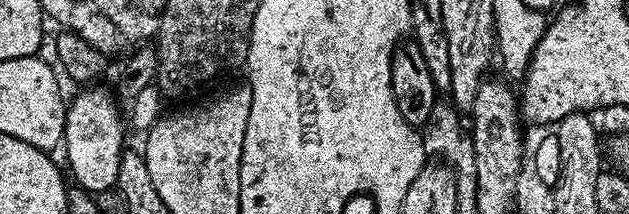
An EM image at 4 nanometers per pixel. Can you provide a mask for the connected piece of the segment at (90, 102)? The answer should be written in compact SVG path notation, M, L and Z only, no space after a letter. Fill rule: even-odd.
M100 84L93 85L91 88L84 88L80 95L76 99L71 99L70 102L70 142L72 138L72 174L76 179L74 179L75 185L81 186L83 190L91 192L93 195L100 195L104 190L111 190L116 186L116 181L118 180L118 172L120 171L120 156L122 151L125 149L126 143L124 143L124 124L126 128L126 122L120 119L120 110L116 107L116 102L112 99L112 94L108 90L103 90Z

